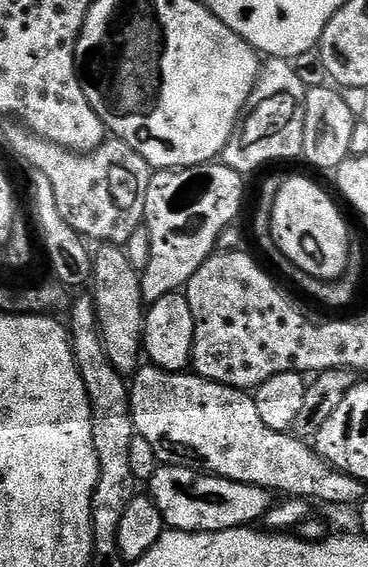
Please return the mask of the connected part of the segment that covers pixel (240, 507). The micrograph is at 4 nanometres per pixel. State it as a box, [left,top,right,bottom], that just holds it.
[146,466,274,531]

